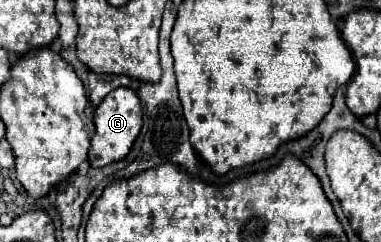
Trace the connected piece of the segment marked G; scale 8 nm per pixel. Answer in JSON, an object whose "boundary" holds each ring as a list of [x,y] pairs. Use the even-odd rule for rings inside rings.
{"boundary":[[[117,88],[109,92],[109,96],[105,96],[105,100],[95,110],[95,134],[91,138],[91,148],[89,148],[89,162],[93,168],[103,168],[111,162],[119,162],[129,154],[143,126],[141,116],[143,116],[141,100],[131,88]]]}

